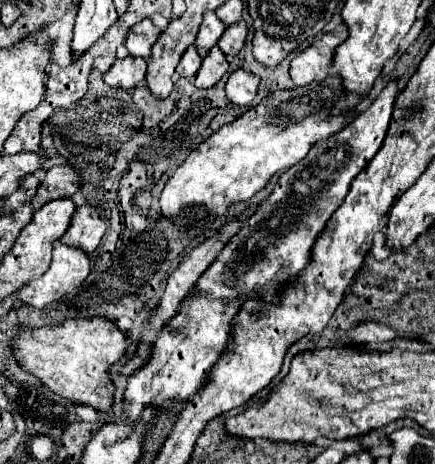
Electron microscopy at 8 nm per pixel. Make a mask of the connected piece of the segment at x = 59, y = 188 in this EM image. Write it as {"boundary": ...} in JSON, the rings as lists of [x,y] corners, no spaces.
{"boundary":[[[70,166],[50,168],[32,200],[34,210],[40,210],[44,204],[48,204],[52,200],[70,198],[80,186],[82,186],[82,178],[74,168],[70,168]]]}

